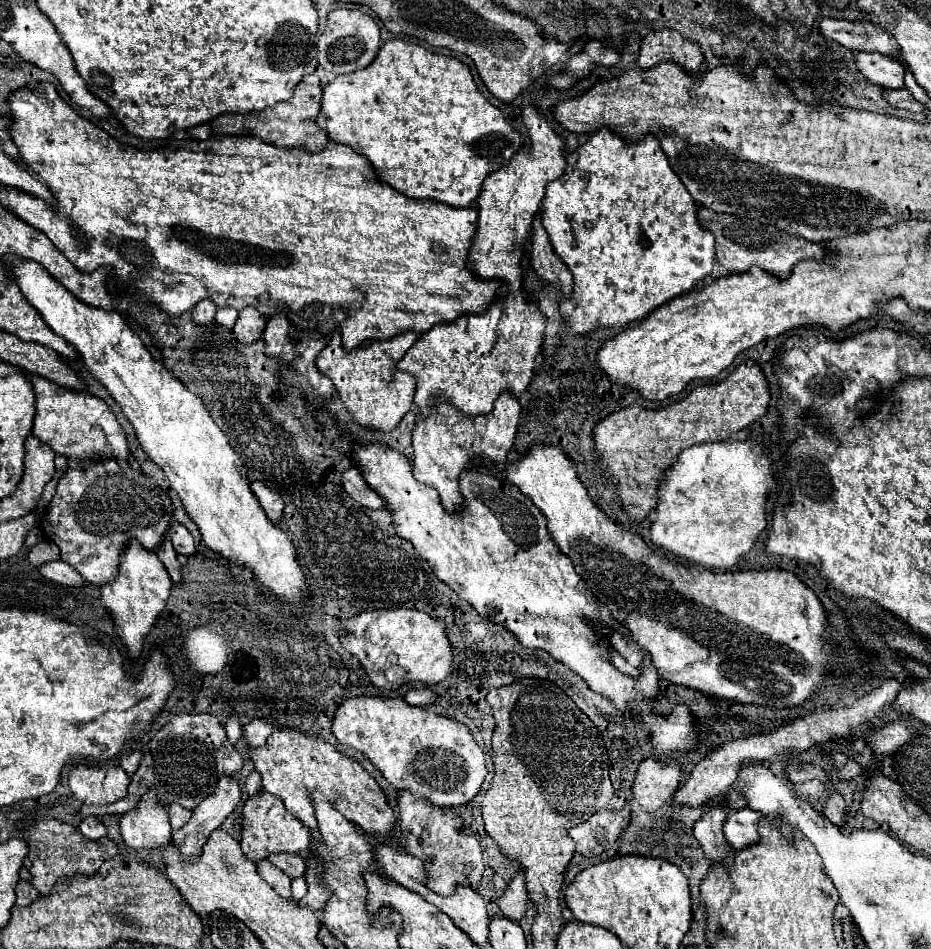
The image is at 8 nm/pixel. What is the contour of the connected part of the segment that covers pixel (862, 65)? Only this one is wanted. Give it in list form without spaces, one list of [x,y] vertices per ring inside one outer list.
[[[859,52],[857,54],[857,66],[867,76],[867,80],[883,86],[885,90],[905,88],[905,84],[903,84],[905,68],[899,60],[895,60],[891,56]]]

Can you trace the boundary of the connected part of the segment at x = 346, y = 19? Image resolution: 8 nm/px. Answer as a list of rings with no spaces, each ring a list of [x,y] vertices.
[[[357,8],[333,10],[327,18],[327,26],[325,26],[323,34],[319,36],[319,44],[317,44],[319,64],[333,74],[349,74],[349,72],[361,70],[365,66],[369,66],[369,62],[377,56],[379,42],[381,42],[379,26],[369,14],[365,14]]]

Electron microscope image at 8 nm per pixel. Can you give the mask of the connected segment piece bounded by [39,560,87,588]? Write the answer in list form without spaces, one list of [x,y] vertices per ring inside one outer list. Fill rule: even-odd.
[[[63,560],[43,564],[43,566],[39,568],[39,572],[41,572],[47,580],[57,582],[57,584],[67,586],[67,588],[83,588],[83,586],[87,584],[83,578],[79,578],[79,574],[75,572],[75,568],[67,566],[67,562],[63,562]]]

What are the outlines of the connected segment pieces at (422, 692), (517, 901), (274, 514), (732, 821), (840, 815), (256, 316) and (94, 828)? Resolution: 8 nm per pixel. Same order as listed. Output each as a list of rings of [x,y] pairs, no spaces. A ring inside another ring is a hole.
[[[413,686],[407,690],[407,694],[403,698],[411,706],[427,706],[427,704],[435,702],[435,694],[429,686]]]
[[[519,872],[513,878],[513,882],[505,888],[503,896],[497,900],[497,906],[501,910],[501,916],[519,922],[527,910],[527,904],[529,904],[529,896],[525,890],[525,878],[523,872]]]
[[[257,480],[251,482],[251,490],[255,492],[255,496],[257,496],[257,500],[261,502],[261,506],[263,506],[265,514],[269,516],[269,520],[271,520],[271,522],[279,522],[279,520],[283,518],[283,508],[285,508],[283,498],[279,496],[279,492],[267,488],[265,484],[261,484],[261,482],[257,482]]]
[[[749,808],[737,810],[727,816],[727,820],[723,822],[723,834],[725,834],[727,844],[733,850],[741,850],[743,846],[759,840],[759,834],[757,834],[759,816],[761,812],[755,812]]]
[[[829,792],[829,798],[823,802],[823,816],[829,818],[831,824],[835,826],[843,826],[845,824],[845,800],[841,794],[837,792]]]
[[[251,306],[247,310],[239,312],[237,324],[233,328],[235,338],[241,344],[251,344],[251,342],[259,340],[263,336],[263,330],[265,330],[265,318],[263,318],[263,314],[259,314],[259,310],[251,310]]]
[[[95,816],[83,818],[81,824],[79,824],[79,830],[81,830],[81,834],[83,834],[85,838],[89,838],[89,840],[97,840],[97,838],[101,838],[101,836],[107,836],[105,826],[103,826]]]

